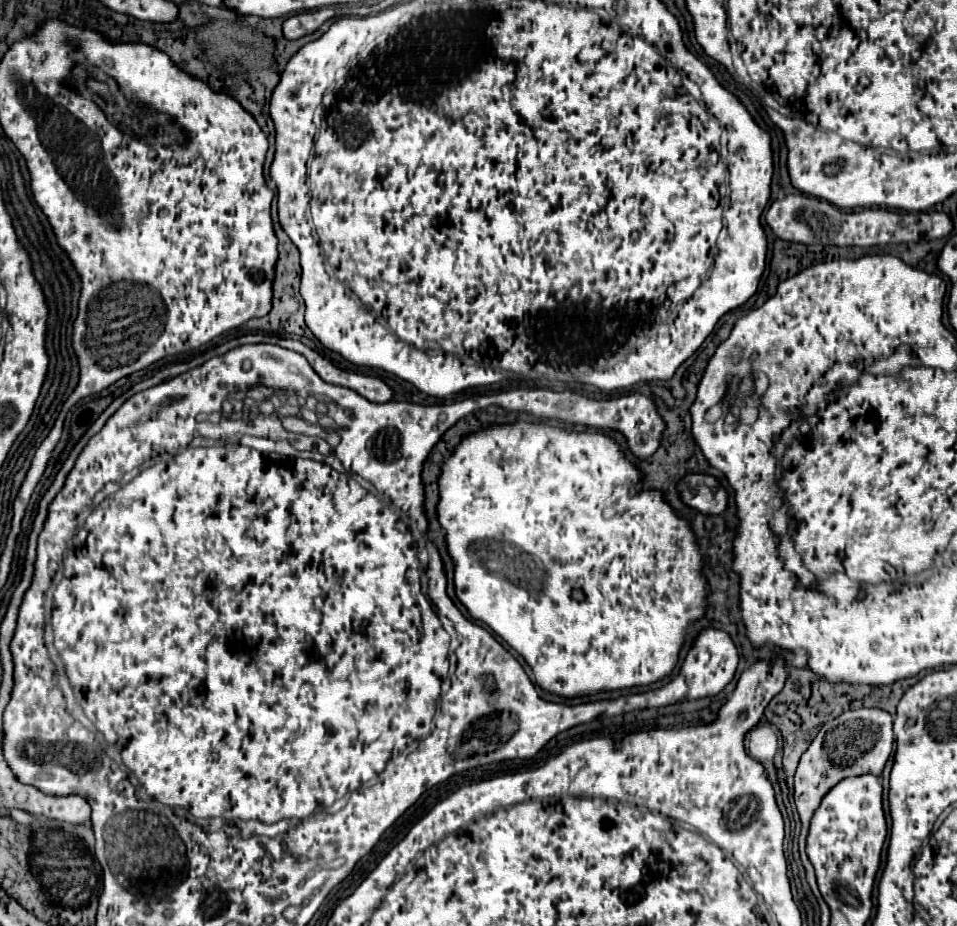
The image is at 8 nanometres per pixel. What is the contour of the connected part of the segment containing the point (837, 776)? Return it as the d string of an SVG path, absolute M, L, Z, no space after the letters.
M855 709L855 711L845 711L837 719L827 721L809 749L803 753L797 773L795 773L795 805L801 817L801 837L799 837L799 847L801 847L801 861L807 859L805 853L805 839L809 833L809 821L819 807L823 795L837 785L841 779L851 777L851 775L881 775L887 759L891 757L893 751L893 717L883 711L883 709Z

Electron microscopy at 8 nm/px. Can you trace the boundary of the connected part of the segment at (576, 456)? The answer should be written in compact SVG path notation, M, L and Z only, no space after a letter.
M517 421L513 425L489 425L483 431L469 433L455 447L451 457L447 457L437 479L439 503L437 519L445 529L447 553L455 565L455 595L465 605L473 619L489 625L501 639L505 639L529 667L539 667L533 671L535 683L551 693L565 699L593 697L599 693L613 693L631 687L645 687L669 677L677 663L679 653L687 641L689 627L707 615L709 581L703 573L705 551L699 547L697 535L687 519L679 517L673 505L665 499L663 491L655 487L637 485L645 479L639 465L627 459L623 447L601 431L571 431L559 425L541 421Z

